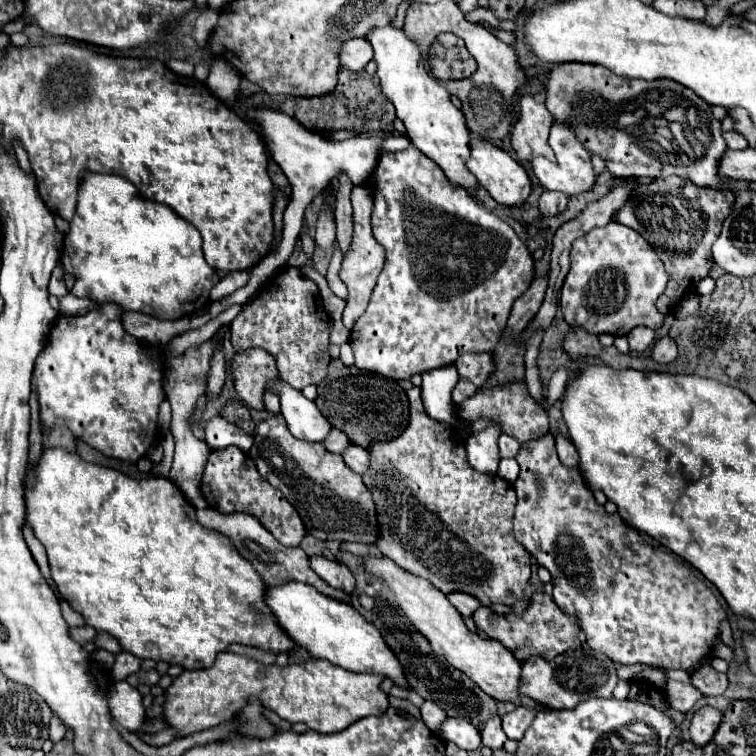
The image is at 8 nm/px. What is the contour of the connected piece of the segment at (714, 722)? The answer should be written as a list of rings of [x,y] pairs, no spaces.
[[[702,707],[694,713],[692,717],[692,723],[690,723],[690,737],[692,737],[692,743],[696,745],[706,745],[712,735],[716,733],[720,721],[722,721],[722,711],[720,709],[714,709],[714,707]]]

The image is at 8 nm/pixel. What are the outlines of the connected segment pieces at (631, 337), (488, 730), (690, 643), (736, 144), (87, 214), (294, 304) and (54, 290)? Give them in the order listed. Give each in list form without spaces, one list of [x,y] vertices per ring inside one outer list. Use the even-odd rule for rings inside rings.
[[[634,327],[628,333],[628,345],[630,351],[644,351],[646,347],[650,347],[654,343],[654,331],[648,327]]]
[[[494,715],[490,717],[486,723],[484,723],[484,729],[482,729],[482,743],[490,749],[502,749],[504,741],[506,741],[506,733],[502,731],[502,723],[500,723],[500,717]]]
[[[548,433],[542,439],[522,443],[516,457],[520,475],[514,481],[518,493],[514,513],[514,535],[546,567],[552,575],[554,601],[562,611],[574,615],[586,633],[590,649],[608,655],[622,665],[658,665],[666,669],[690,669],[698,659],[712,655],[712,643],[718,635],[718,623],[724,613],[712,591],[692,575],[688,563],[666,553],[662,545],[648,541],[634,527],[626,525],[618,513],[608,515],[596,503],[578,467],[566,467],[554,447],[554,437]]]
[[[728,131],[728,133],[724,133],[724,139],[726,139],[726,143],[728,143],[730,149],[746,149],[746,147],[748,147],[746,139],[744,139],[742,135],[738,135],[736,131]]]
[[[88,173],[80,187],[78,187],[78,207],[76,207],[76,215],[70,223],[70,231],[68,235],[64,237],[64,251],[62,251],[62,265],[70,267],[72,269],[72,275],[76,277],[76,283],[72,287],[72,295],[76,297],[86,297],[86,299],[92,299],[96,303],[116,303],[118,307],[126,309],[126,311],[140,311],[140,313],[146,313],[146,315],[156,315],[156,317],[162,317],[162,319],[180,319],[180,317],[188,317],[188,315],[198,315],[198,313],[204,313],[210,305],[210,299],[208,299],[208,293],[212,289],[214,283],[218,283],[218,275],[216,271],[204,261],[204,255],[202,255],[202,237],[198,233],[198,229],[194,225],[190,225],[186,219],[178,217],[170,207],[166,207],[164,203],[156,203],[156,201],[148,201],[148,199],[142,199],[142,195],[138,195],[136,187],[122,179],[122,177],[116,177],[116,175],[100,175],[100,173]]]
[[[284,267],[230,323],[230,341],[234,351],[246,351],[250,347],[262,347],[268,351],[280,369],[280,379],[294,389],[306,385],[318,385],[328,373],[328,315],[322,309],[318,287],[296,267]]]
[[[58,265],[52,273],[52,279],[50,279],[50,285],[48,285],[48,293],[54,295],[56,299],[62,299],[68,295],[68,289],[64,285],[64,277],[62,277],[62,265]]]

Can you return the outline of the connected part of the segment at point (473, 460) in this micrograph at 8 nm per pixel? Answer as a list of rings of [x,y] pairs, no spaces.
[[[490,425],[482,429],[480,433],[474,433],[466,439],[466,453],[468,453],[468,463],[480,471],[480,473],[496,473],[498,463],[500,463],[500,453],[498,453],[498,437],[502,429],[498,425]]]

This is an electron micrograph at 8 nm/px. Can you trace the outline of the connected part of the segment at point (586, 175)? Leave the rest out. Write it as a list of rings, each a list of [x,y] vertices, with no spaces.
[[[554,123],[550,131],[550,147],[556,153],[556,171],[560,171],[556,185],[546,187],[566,195],[580,195],[594,187],[596,173],[590,161],[590,153],[574,137],[570,125]]]

